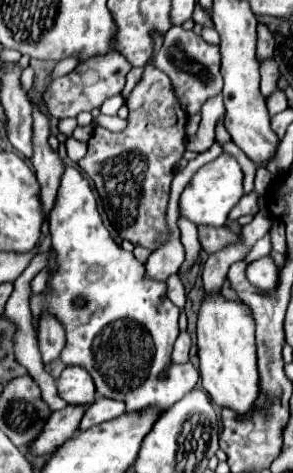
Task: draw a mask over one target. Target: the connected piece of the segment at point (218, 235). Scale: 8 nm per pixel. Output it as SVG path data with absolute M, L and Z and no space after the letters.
M198 227L198 235L200 235L200 243L208 253L220 251L222 247L226 247L228 243L238 241L238 235L226 227Z

